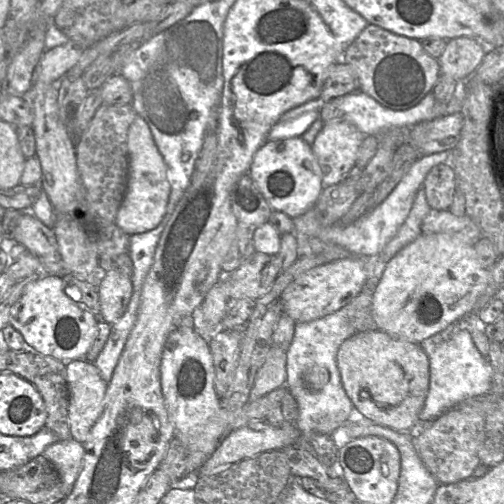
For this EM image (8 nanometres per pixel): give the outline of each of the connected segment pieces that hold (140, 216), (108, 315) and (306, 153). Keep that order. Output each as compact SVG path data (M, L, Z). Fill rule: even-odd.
M139 115L128 130L129 175L124 199L114 223L126 234L134 235L156 228L163 219L170 194L167 166L147 122Z
M115 271L106 272L98 284L100 318L114 324L125 312L132 291L129 277Z
M302 137L267 141L255 153L248 174L270 207L292 219L315 207L324 188L312 147Z

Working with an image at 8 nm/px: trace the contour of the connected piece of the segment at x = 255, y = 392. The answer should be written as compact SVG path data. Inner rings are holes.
M272 346L266 355L265 362L256 374L249 400L256 400L279 387L285 386L286 365L287 351Z

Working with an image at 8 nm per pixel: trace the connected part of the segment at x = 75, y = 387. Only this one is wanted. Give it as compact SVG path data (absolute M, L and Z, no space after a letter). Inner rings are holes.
M85 359L70 361L65 365L71 438L84 443L101 416L108 383L103 380L94 363Z

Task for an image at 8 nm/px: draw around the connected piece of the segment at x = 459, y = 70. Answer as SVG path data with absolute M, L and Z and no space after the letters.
M465 36L447 40L444 52L437 59L440 74L464 80L472 75L486 54L483 44L476 38Z

